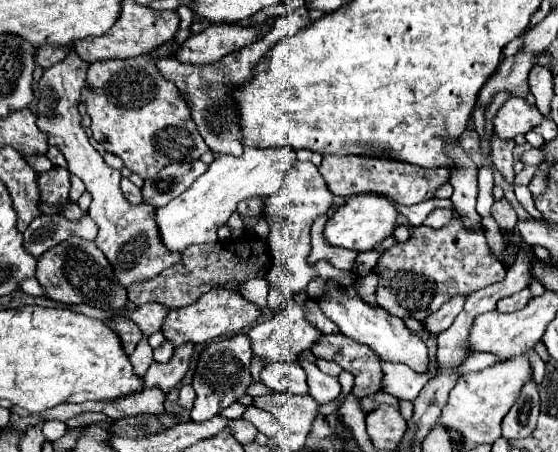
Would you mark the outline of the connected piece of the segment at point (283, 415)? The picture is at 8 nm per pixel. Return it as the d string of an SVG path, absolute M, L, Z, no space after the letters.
M269 393L269 395L253 397L253 405L275 415L281 421L281 425L291 423L291 427L295 427L293 423L299 423L305 435L309 433L313 417L317 415L317 409L319 409L315 399L309 395L293 397L293 395L283 395L283 393Z

